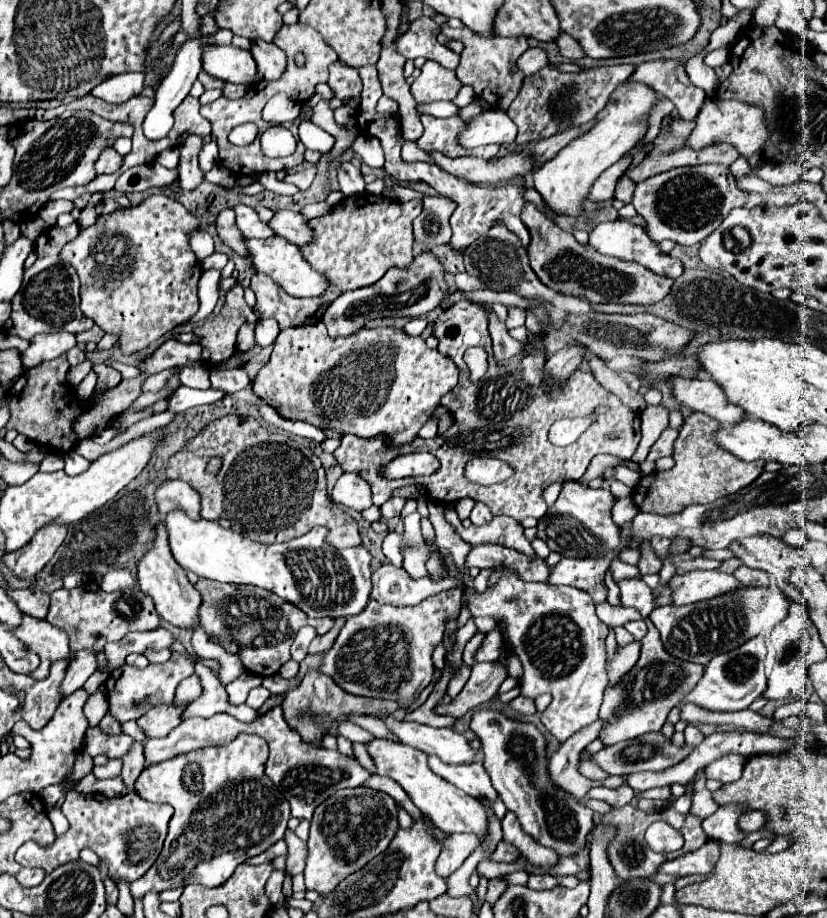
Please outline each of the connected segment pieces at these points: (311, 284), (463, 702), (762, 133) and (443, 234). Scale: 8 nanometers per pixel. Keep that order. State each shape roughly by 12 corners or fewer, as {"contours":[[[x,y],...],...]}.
{"contours":[[[280,236],[246,238],[248,260],[290,296],[328,282]],[[480,662],[464,690],[436,712],[462,718],[492,700],[506,676],[498,662]],[[706,98],[686,146],[734,144],[748,158],[768,130],[760,108]],[[444,196],[424,198],[414,220],[414,240],[436,248],[448,244],[448,218],[456,204]]]}

